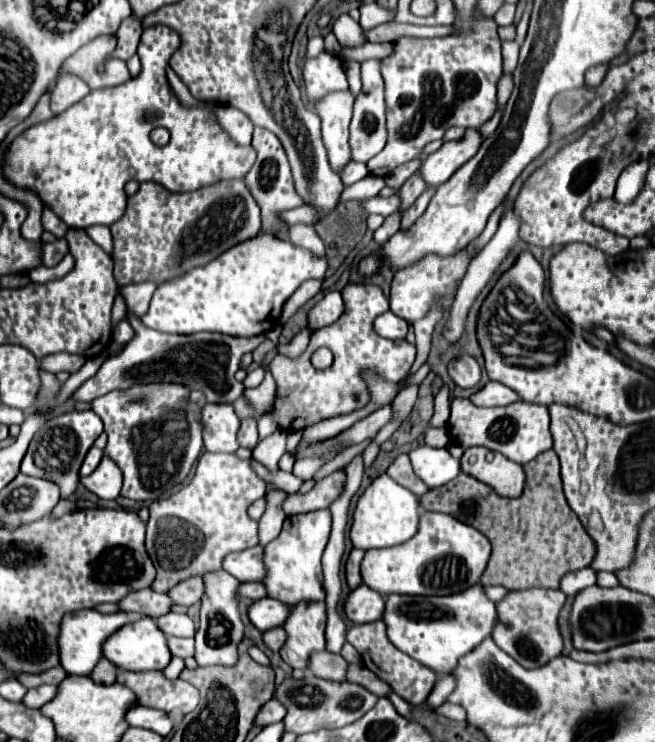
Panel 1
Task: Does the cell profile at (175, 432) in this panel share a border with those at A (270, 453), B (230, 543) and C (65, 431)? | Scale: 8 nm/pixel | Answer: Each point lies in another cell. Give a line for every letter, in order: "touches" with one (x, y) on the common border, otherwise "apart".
A: apart
B: touches (166, 496)
C: touches (99, 418)

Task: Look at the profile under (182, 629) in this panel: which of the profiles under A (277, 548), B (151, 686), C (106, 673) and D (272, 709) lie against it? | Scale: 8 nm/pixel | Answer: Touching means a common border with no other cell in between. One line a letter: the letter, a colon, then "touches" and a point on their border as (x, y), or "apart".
A: apart
B: apart
C: apart
D: apart

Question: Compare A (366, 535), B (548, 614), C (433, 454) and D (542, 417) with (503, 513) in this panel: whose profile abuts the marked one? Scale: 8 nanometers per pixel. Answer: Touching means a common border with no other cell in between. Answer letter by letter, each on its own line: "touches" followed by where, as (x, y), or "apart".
A: touches (419, 503)
B: touches (532, 588)
C: touches (445, 483)
D: touches (537, 455)

